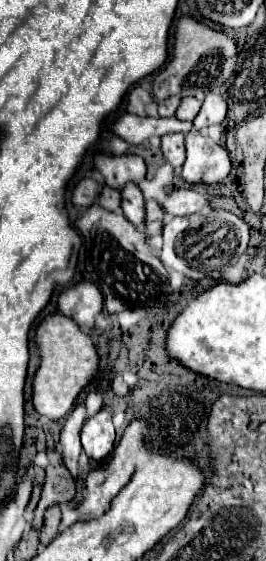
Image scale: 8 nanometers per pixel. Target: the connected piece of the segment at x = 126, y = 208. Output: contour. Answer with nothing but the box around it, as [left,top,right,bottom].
[120,183,144,231]

